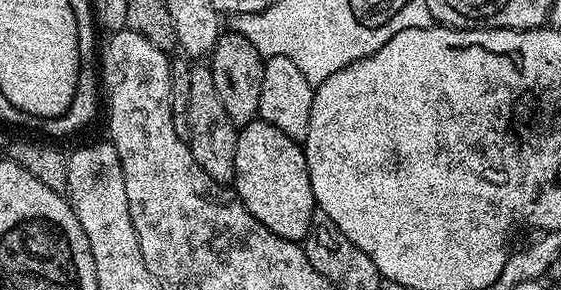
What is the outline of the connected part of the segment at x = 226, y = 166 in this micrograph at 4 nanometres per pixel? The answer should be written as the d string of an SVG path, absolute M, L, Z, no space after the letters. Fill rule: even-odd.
M191 66L191 93L187 96L187 109L191 117L191 137L187 142L195 161L199 161L199 169L203 169L207 177L211 177L219 184L232 184L238 128L231 121L231 117L227 117L227 109L223 109L223 101L219 101L212 66Z

